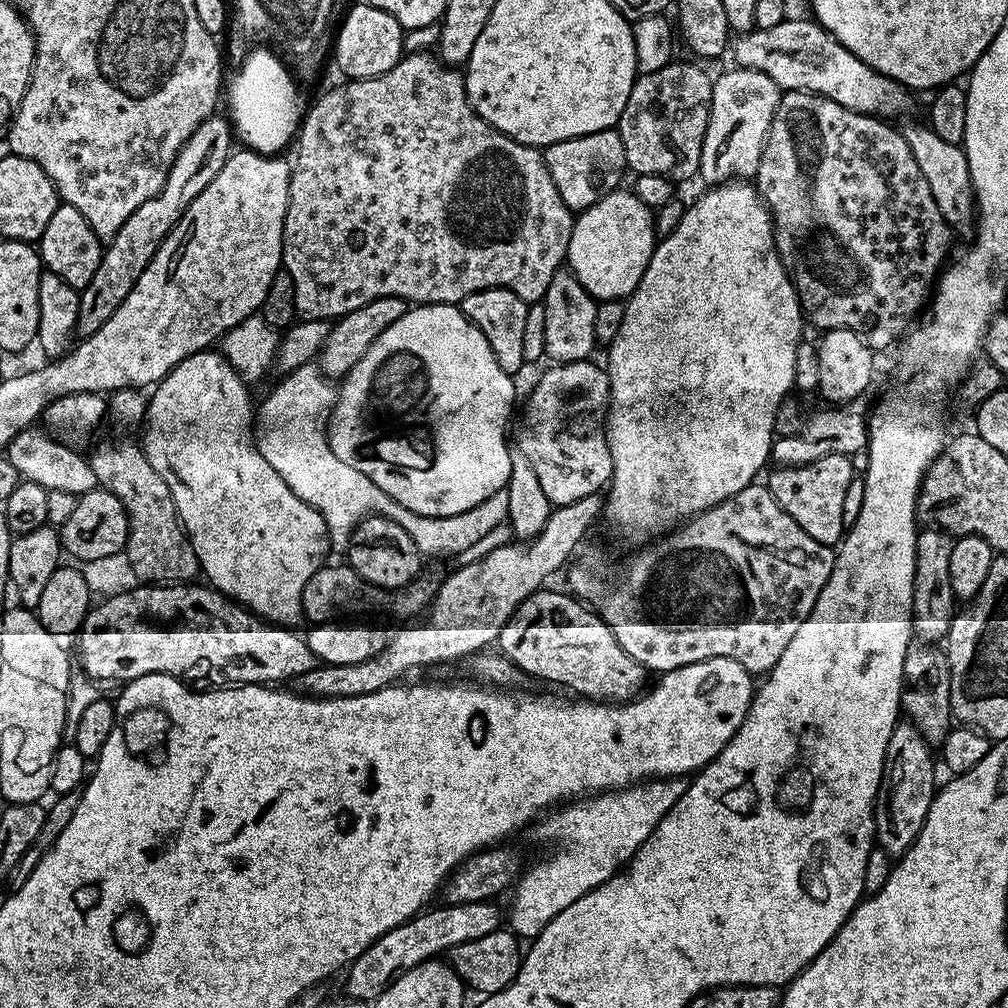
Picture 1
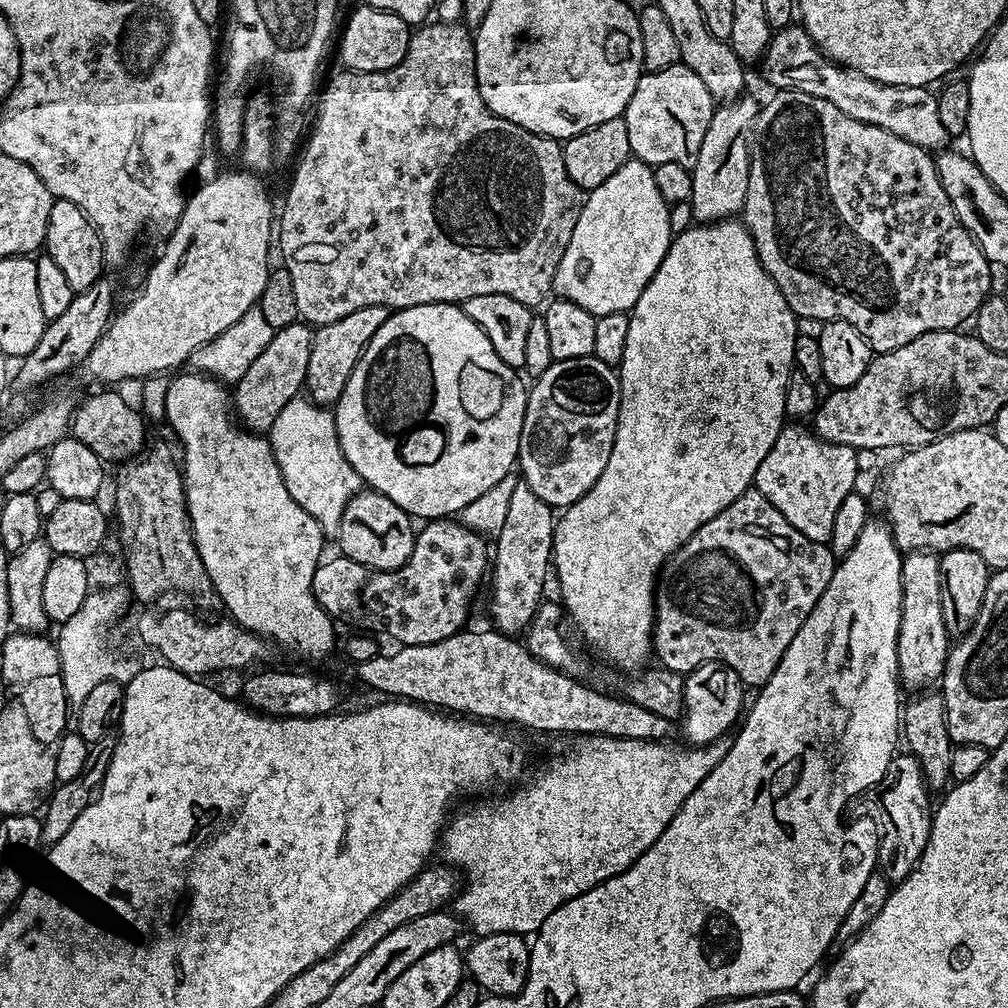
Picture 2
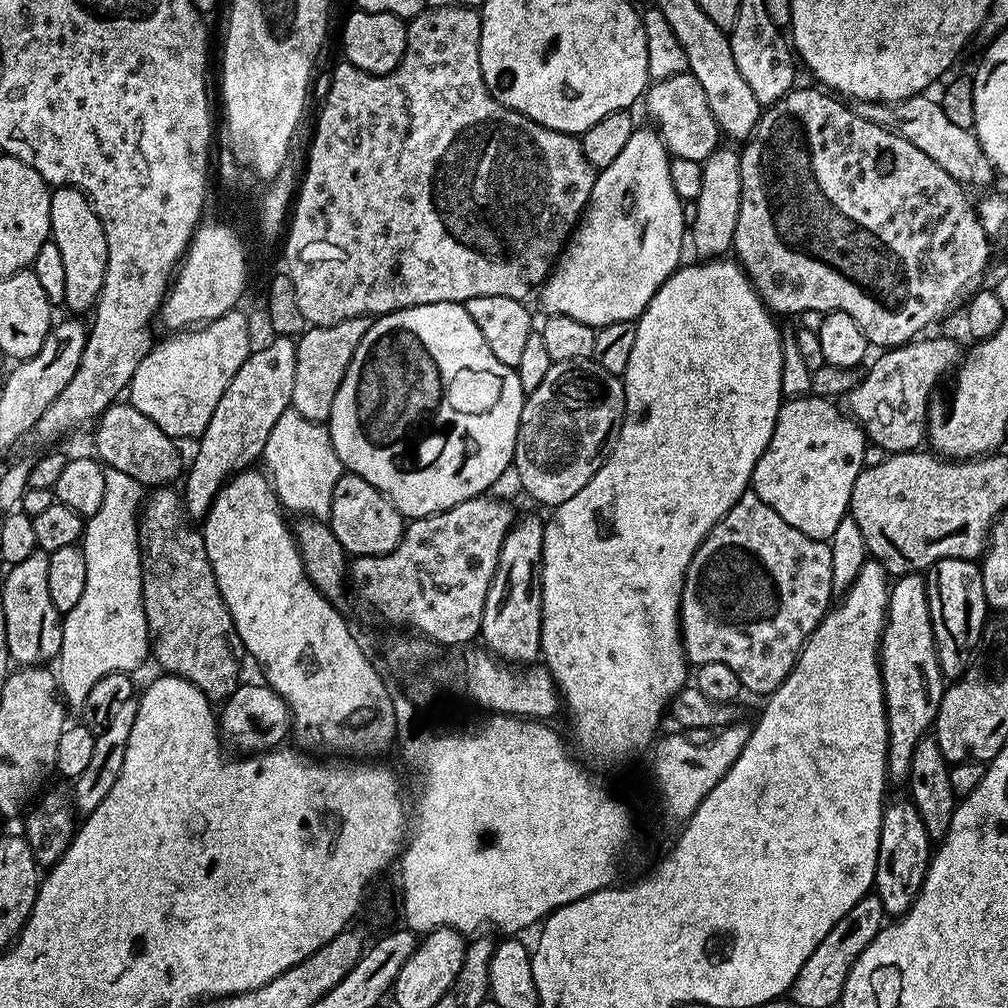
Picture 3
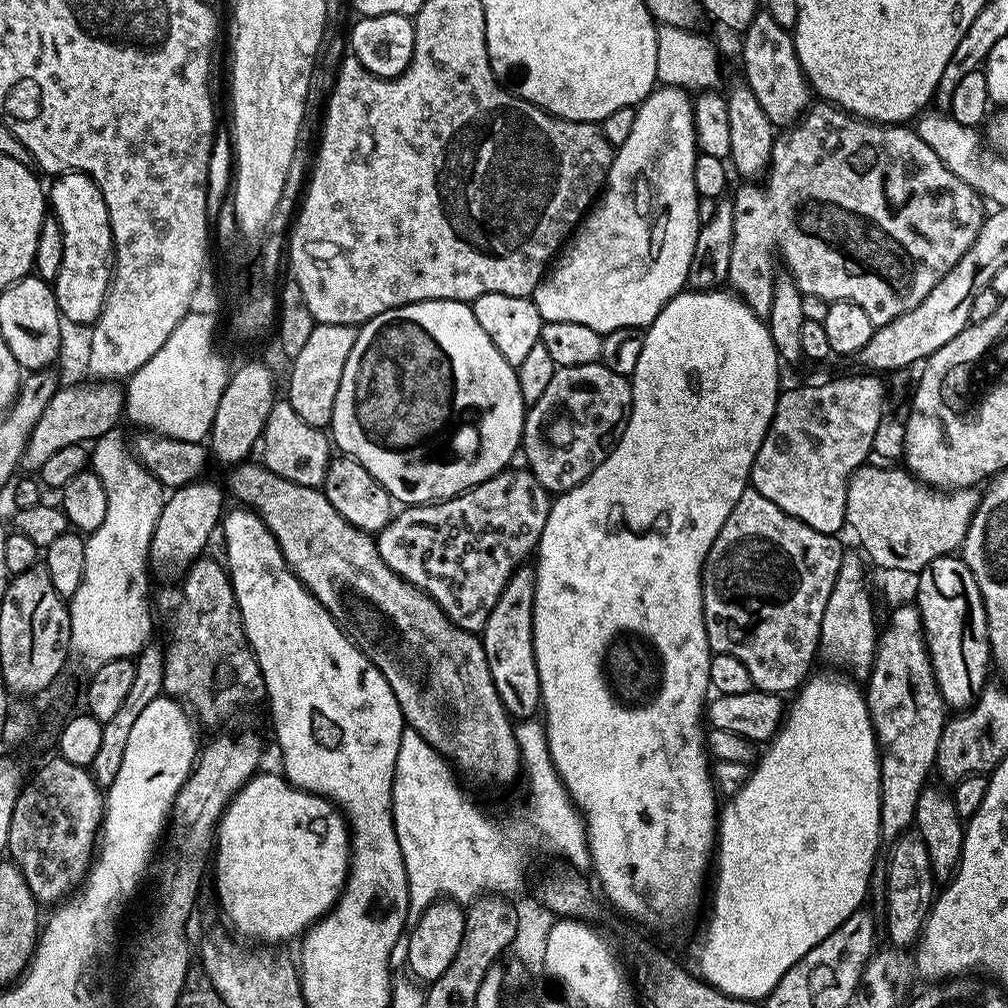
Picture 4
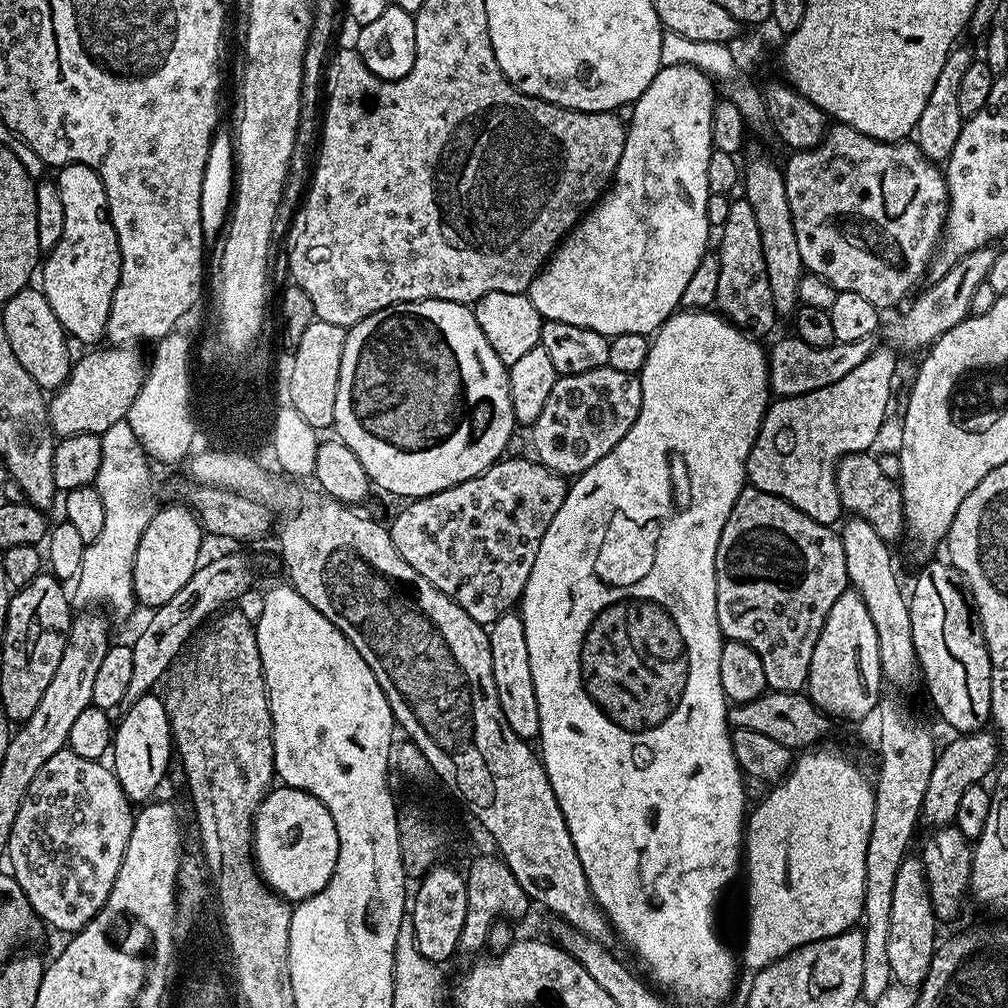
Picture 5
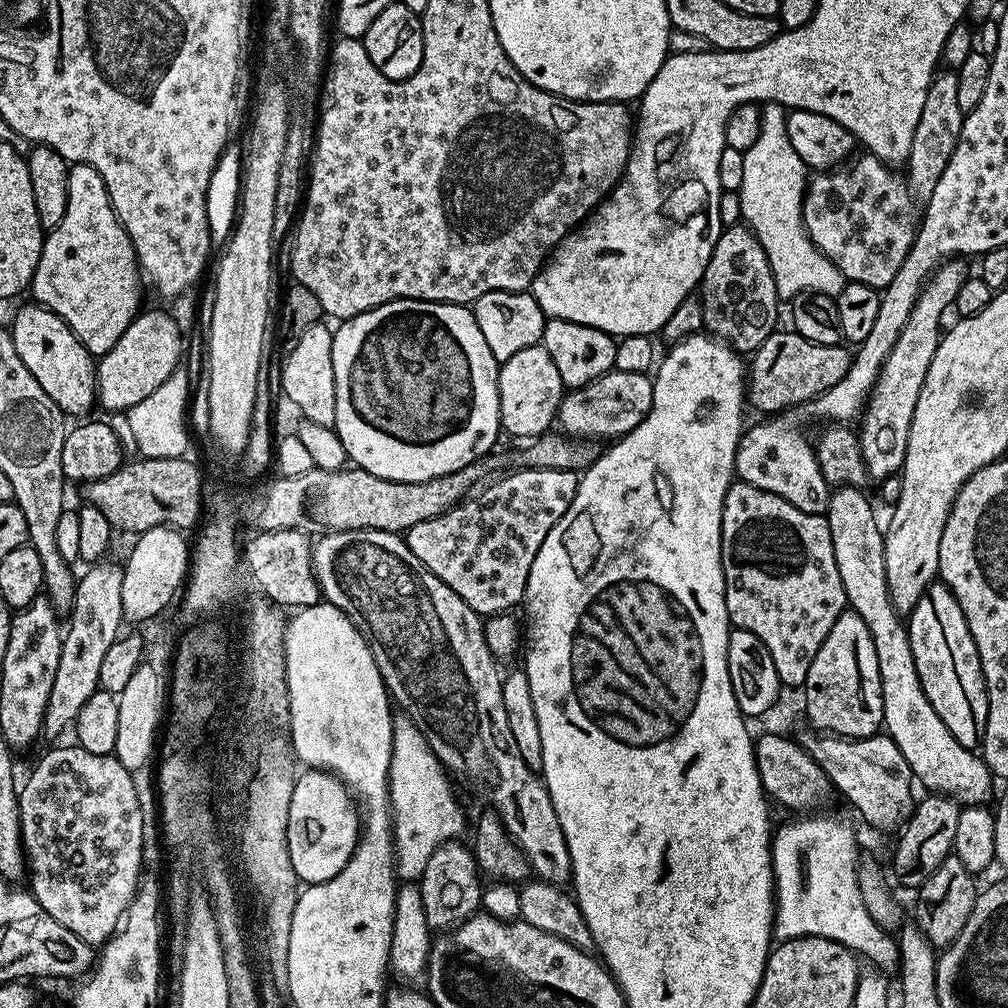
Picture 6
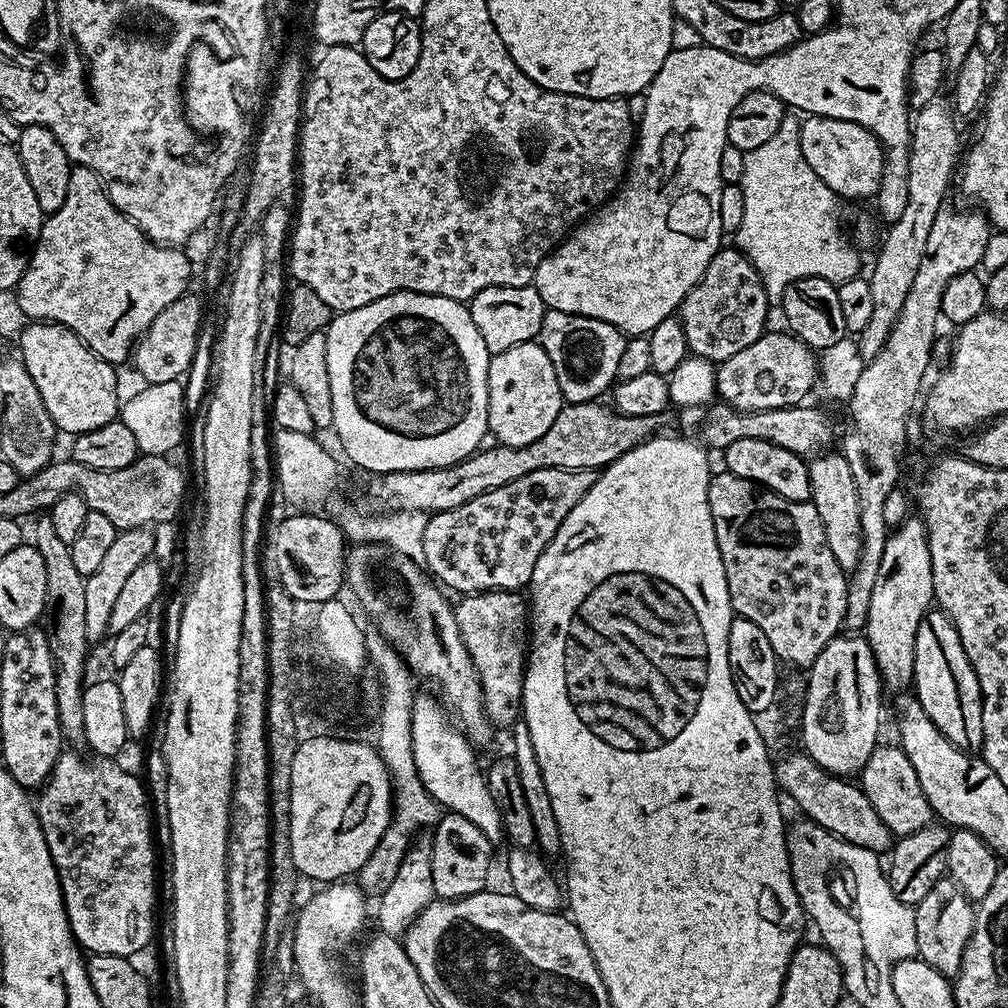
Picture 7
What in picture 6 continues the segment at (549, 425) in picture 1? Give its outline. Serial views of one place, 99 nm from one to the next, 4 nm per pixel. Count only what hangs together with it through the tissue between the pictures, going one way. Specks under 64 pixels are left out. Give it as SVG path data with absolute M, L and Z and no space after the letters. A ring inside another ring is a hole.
M613 370L586 386L565 391L558 413L559 431L566 436L593 442L624 436L646 418L654 398L652 382L653 377L646 372L626 374Z

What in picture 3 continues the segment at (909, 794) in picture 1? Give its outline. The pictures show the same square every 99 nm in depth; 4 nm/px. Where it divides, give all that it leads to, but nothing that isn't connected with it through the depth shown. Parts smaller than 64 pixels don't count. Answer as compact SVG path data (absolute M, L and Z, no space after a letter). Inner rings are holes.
M911 799L896 800L884 809L880 841L878 842L878 862L874 895L879 898L889 917L899 918L908 912L924 885L928 866L934 851L934 841L929 836L918 810Z

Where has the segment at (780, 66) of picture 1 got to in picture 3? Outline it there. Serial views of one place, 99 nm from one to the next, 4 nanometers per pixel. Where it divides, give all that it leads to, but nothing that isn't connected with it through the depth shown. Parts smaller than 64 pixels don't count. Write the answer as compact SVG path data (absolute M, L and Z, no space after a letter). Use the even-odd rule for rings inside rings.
M921 94L891 102L862 100L855 105L855 110L862 118L866 118L870 122L906 138L906 142L918 146L918 150L922 150L922 154L926 154L934 162L938 162L938 166L942 166L942 170L946 170L946 174L950 174L950 178L960 181L961 184L971 186L971 184L990 183L992 176L994 177L994 169L986 158L975 131L972 128L954 126L954 122L950 122L950 118L946 118L946 110L942 110L939 99L932 97L931 100L930 97L931 95Z

